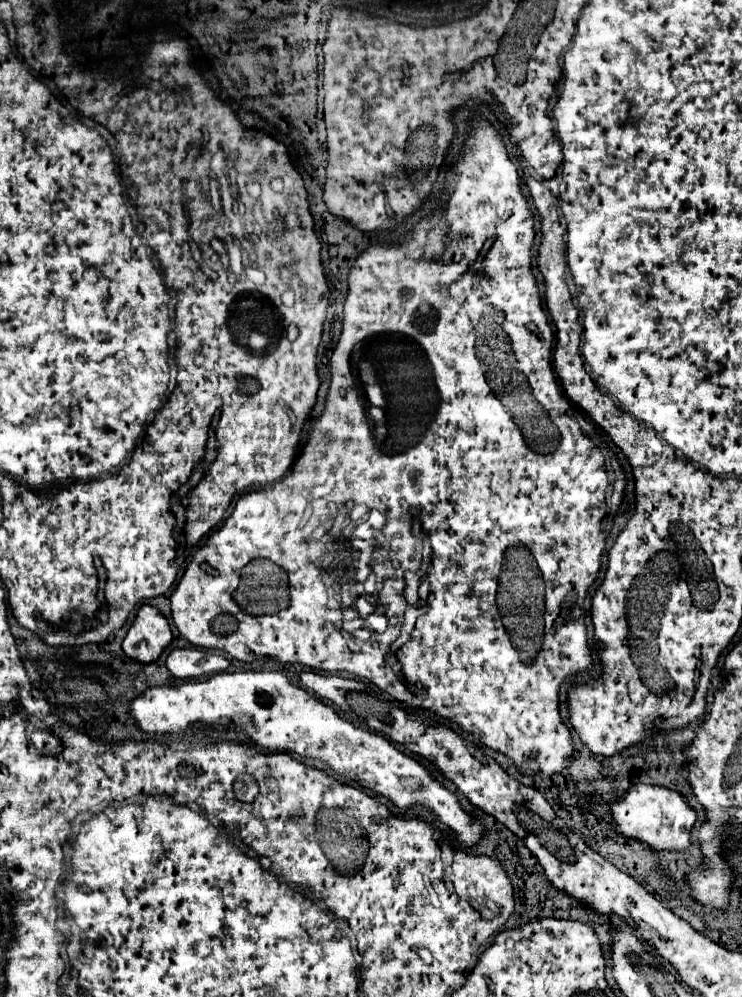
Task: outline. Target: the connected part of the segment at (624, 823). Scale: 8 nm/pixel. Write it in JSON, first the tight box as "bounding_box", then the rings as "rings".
{"bounding_box":[612,784,696,854],"rings":[[[636,784],[620,800],[612,804],[612,814],[614,814],[616,830],[620,834],[636,838],[658,852],[682,854],[682,852],[688,852],[690,848],[690,834],[696,822],[696,810],[688,806],[688,802],[676,790]]]}

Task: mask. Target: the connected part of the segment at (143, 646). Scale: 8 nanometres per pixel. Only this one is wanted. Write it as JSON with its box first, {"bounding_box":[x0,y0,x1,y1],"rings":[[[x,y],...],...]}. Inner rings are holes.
{"bounding_box":[122,606,172,662],"rings":[[[142,606],[122,642],[122,650],[136,662],[154,662],[172,642],[166,618],[152,606]]]}

